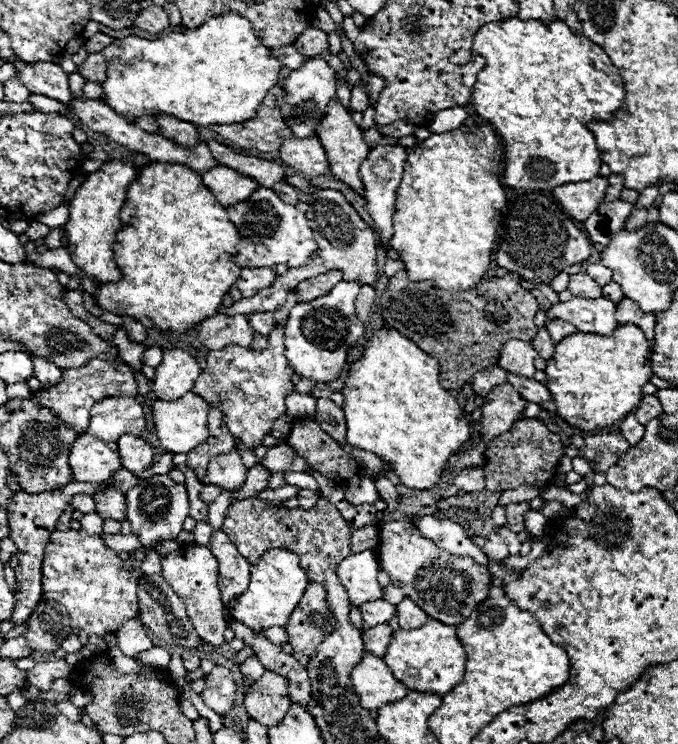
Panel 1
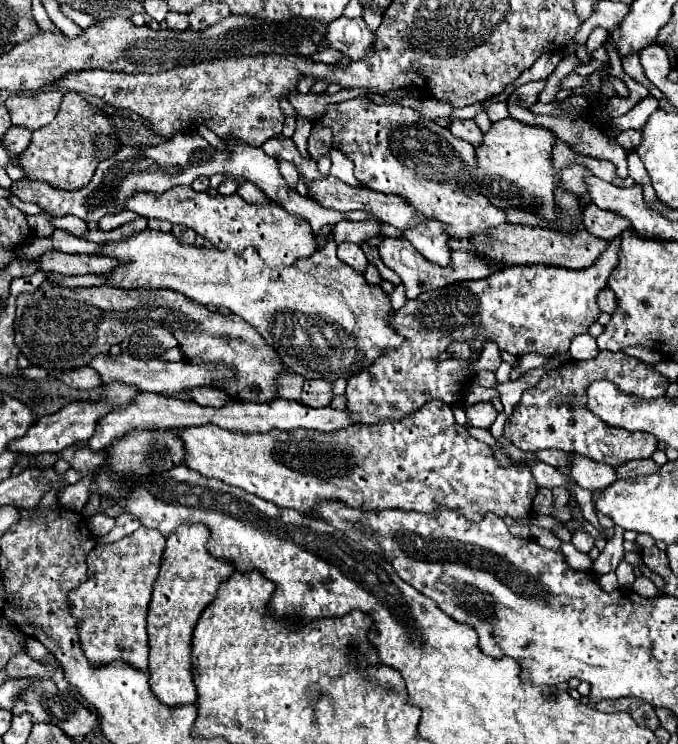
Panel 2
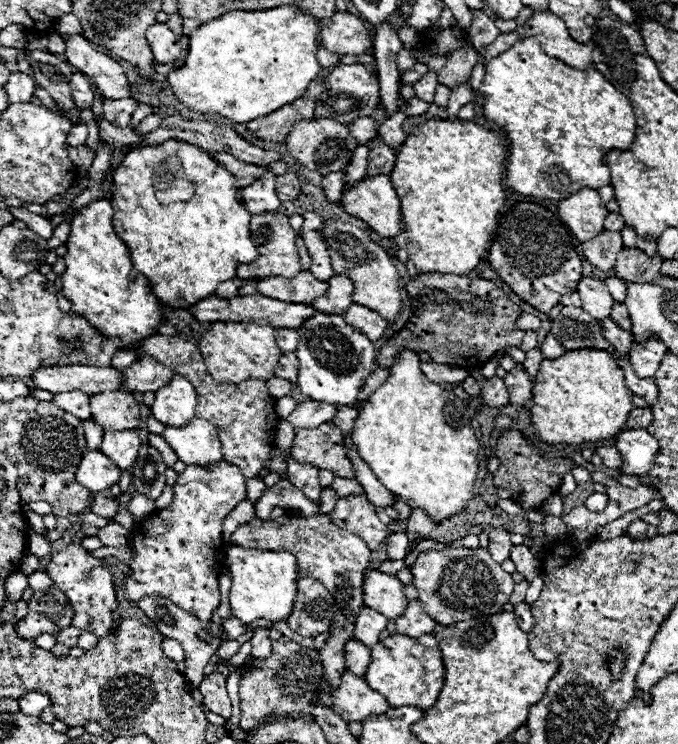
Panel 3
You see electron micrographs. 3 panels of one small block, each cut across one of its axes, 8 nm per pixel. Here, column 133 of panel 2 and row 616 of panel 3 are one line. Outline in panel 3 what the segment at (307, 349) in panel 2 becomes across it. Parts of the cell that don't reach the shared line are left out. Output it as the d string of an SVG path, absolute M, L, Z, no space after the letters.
M234 546L226 550L226 564L232 572L232 588L228 600L232 614L236 618L240 618L244 624L250 624L258 618L278 622L290 616L296 598L296 578L298 578L296 558L292 554Z

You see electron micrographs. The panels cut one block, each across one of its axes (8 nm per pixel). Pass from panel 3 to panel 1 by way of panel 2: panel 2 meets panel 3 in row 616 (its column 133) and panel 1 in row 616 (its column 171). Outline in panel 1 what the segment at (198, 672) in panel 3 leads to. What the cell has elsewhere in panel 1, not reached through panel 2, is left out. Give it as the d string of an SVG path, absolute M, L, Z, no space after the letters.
M150 574L150 576L142 576L140 584L138 584L138 618L140 622L150 628L158 638L162 638L168 644L174 646L184 646L184 648L198 648L200 646L200 636L196 634L188 614L186 614L186 606L182 604L182 600L174 594L174 590L166 584L166 580L160 574Z

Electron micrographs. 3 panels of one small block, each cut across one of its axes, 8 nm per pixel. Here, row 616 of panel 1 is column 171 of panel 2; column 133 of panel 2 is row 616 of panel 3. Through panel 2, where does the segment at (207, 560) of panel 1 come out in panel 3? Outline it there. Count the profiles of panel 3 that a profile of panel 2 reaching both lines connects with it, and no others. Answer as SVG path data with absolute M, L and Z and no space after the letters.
M222 460L210 470L188 466L178 476L172 490L172 504L164 510L156 510L130 532L134 558L128 562L132 572L124 578L126 600L138 604L142 596L166 596L180 608L208 622L214 608L220 604L218 578L226 552L222 522L242 500L246 500L246 478L238 468Z

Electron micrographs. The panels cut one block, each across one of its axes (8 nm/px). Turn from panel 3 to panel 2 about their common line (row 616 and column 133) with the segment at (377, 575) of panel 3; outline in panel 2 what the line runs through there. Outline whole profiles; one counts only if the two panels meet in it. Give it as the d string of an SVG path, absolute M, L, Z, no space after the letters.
M114 382L114 384L104 386L104 394L106 394L106 398L100 400L100 402L72 402L72 404L66 404L56 414L38 418L22 438L16 438L16 440L8 442L8 450L18 452L18 454L36 456L36 454L42 454L42 452L60 452L66 446L74 444L74 442L86 442L94 434L96 422L108 410L112 410L112 406L126 406L128 400L132 400L138 392L136 392L136 386L124 386L120 382Z

